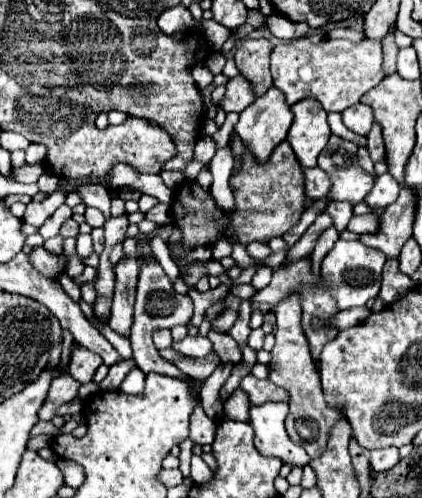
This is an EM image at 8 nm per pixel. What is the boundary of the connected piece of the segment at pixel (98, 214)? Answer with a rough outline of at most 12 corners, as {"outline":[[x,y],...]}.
{"outline":[[87,206],[85,218],[91,228],[103,228],[105,216],[99,208]]}

